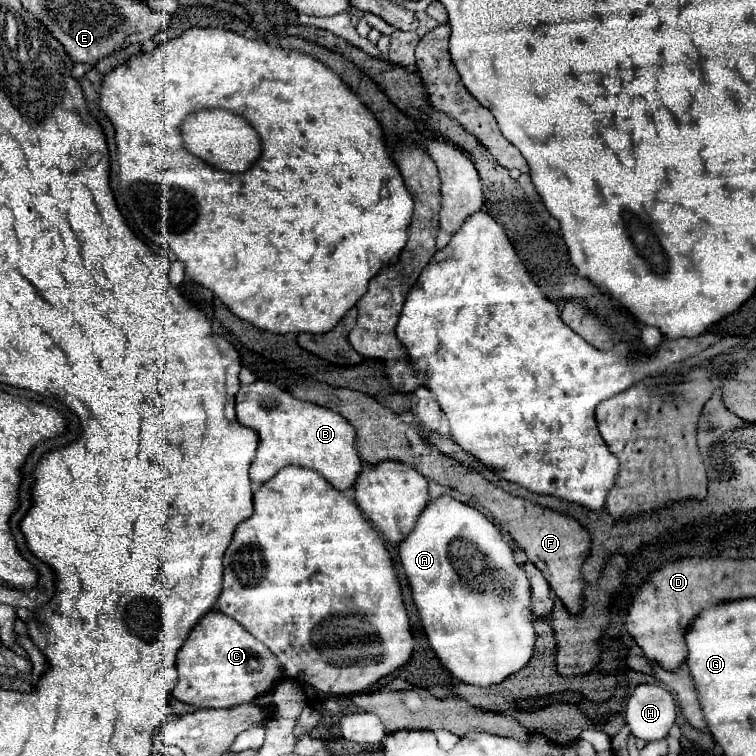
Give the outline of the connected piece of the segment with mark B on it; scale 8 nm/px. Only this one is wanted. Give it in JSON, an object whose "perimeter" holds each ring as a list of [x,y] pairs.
{"perimeter":[[[258,380],[250,386],[240,386],[236,394],[236,418],[242,426],[250,426],[260,434],[260,444],[250,464],[252,482],[264,484],[280,468],[294,464],[316,470],[336,490],[346,490],[362,470],[362,460],[354,446],[356,432],[346,418],[330,408],[298,400],[270,382]]]}

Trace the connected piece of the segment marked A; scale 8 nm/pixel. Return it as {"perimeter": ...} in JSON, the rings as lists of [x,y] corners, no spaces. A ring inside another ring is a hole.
{"perimeter":[[[438,496],[420,512],[416,528],[400,542],[398,556],[408,576],[423,631],[452,676],[466,684],[490,686],[528,664],[534,650],[534,612],[530,606],[528,580],[512,560],[510,544],[484,514],[452,496]]]}

